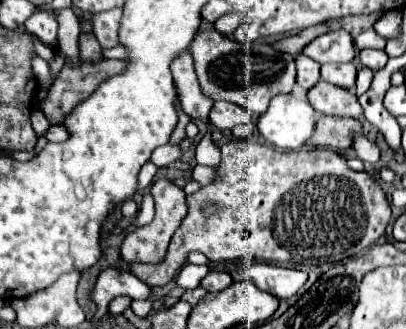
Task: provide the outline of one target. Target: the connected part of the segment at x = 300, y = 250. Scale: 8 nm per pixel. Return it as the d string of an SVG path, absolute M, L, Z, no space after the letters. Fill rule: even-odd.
M234 140L234 142L228 142L222 146L222 162L220 166L216 168L218 170L218 178L200 188L196 194L188 194L186 196L186 204L188 204L188 214L186 218L182 220L180 228L174 232L172 236L172 242L170 242L170 248L164 256L162 262L158 264L142 264L142 262L134 262L130 264L130 272L134 276L138 276L142 282L146 282L148 286L166 286L172 278L178 268L182 268L186 264L186 256L188 252L192 250L200 250L202 254L206 254L208 260L212 262L226 262L226 260L236 260L236 258L252 258L252 260L272 260L272 262L296 262L296 264L336 264L336 262L344 262L356 254L360 254L364 248L372 246L386 230L388 226L388 220L390 220L390 204L386 200L386 194L382 190L382 184L380 180L374 180L368 172L356 172L356 170L350 170L348 168L348 162L346 162L346 156L344 154L338 154L330 148L310 148L310 150L278 150L274 146L266 146L266 144L258 144L258 142L252 142L252 140ZM206 202L216 202L220 206L220 214L218 216L212 216L212 218L204 218L202 214L202 206Z

